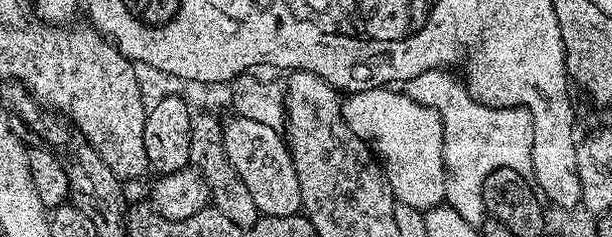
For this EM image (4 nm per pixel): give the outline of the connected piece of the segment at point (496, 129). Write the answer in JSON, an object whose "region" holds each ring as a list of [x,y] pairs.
{"region":[[[449,69],[419,73],[419,77],[407,80],[403,90],[415,101],[419,101],[419,105],[427,105],[439,113],[445,134],[445,203],[453,207],[455,213],[459,213],[459,217],[469,215],[469,219],[473,219],[473,195],[477,195],[477,171],[495,173],[495,169],[515,169],[515,173],[526,177],[532,176],[531,149],[535,145],[535,121],[526,107],[483,105],[465,88],[464,82],[453,75],[456,74]]]}

